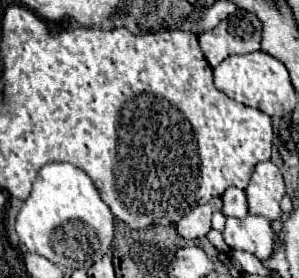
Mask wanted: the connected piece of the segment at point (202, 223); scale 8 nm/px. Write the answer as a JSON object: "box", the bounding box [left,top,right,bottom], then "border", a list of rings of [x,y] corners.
{"box":[176,197,222,239],"border":[[[214,197],[212,201],[208,201],[206,205],[198,205],[194,207],[188,215],[184,215],[176,229],[178,233],[184,237],[184,239],[200,239],[200,237],[206,237],[208,231],[210,231],[210,219],[212,219],[212,213],[214,211],[220,211],[222,209],[222,199],[220,197]]]}

